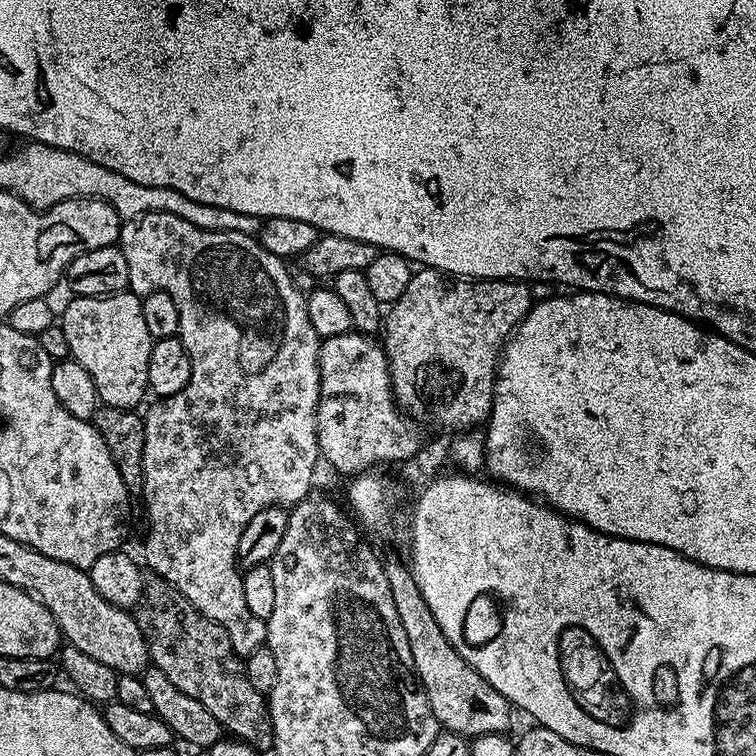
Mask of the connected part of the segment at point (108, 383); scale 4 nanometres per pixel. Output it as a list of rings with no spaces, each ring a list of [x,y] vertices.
[[[131,290],[113,292],[110,296],[77,296],[69,299],[64,308],[62,327],[66,334],[66,342],[70,342],[71,359],[76,360],[94,378],[94,386],[98,386],[101,405],[110,408],[139,409],[140,399],[149,391],[148,367],[150,366],[150,350],[153,338],[146,328],[143,318],[141,297]]]

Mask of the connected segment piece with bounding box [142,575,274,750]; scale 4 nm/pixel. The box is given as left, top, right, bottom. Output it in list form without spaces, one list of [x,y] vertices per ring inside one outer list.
[[[153,575],[151,579],[145,583],[142,593],[142,627],[154,668],[162,670],[182,694],[190,694],[190,698],[202,702],[202,706],[218,718],[221,729],[228,731],[229,728],[236,740],[257,750],[271,749],[274,744],[272,721],[265,693],[250,686],[241,657],[233,650],[230,638],[224,640],[226,630],[220,632],[222,626],[212,628],[212,622],[208,624],[210,618],[200,620],[202,614],[196,616],[199,610],[192,612],[195,606],[188,608],[191,602],[184,604],[187,599],[180,600],[182,593],[172,596],[172,592],[168,592],[168,583],[161,576]]]

